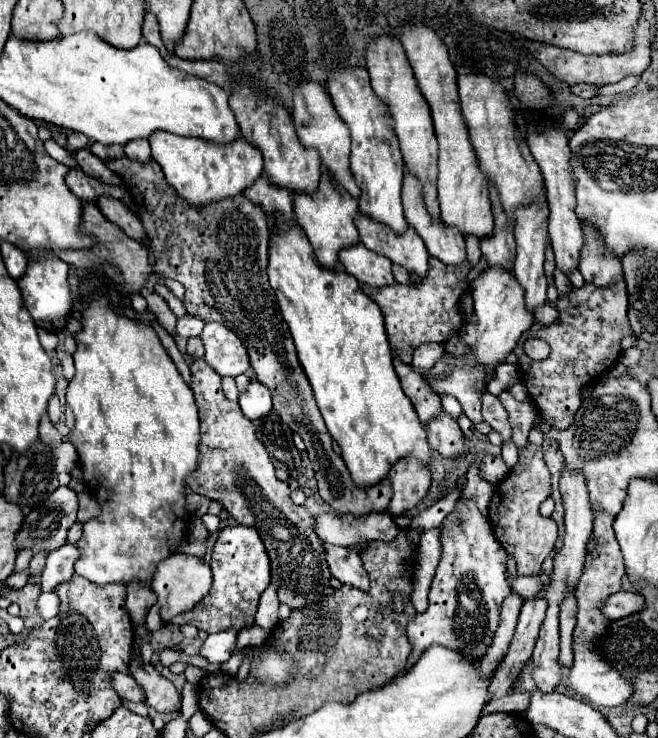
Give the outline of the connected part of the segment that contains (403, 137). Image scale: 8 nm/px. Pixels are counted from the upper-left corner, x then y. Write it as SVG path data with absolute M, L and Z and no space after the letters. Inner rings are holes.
M379 37L367 47L367 71L371 77L371 87L375 95L387 105L389 115L393 119L393 131L399 139L403 161L407 169L421 181L423 185L423 203L429 215L437 221L439 219L439 203L437 203L437 139L431 123L431 113L427 101L423 99L411 65L407 63L405 51L401 43L391 37Z

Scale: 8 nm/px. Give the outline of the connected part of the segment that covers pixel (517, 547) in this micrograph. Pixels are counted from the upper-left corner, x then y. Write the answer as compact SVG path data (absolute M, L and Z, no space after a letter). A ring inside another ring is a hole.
M531 443L521 451L519 463L513 473L495 487L495 495L489 505L489 521L493 533L503 549L515 557L517 571L521 575L533 575L541 571L543 559L553 551L557 539L557 525L553 519L545 519L539 513L539 505L551 495L551 473L545 467L543 451Z

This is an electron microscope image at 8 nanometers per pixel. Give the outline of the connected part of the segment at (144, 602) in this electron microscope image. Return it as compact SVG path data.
M131 583L127 587L125 607L127 607L127 611L129 611L131 621L133 621L135 627L141 627L145 623L145 615L155 605L155 601L157 601L157 597L155 597L155 593L147 585Z

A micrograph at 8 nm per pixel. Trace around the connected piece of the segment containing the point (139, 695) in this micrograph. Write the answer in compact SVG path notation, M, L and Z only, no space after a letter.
M125 673L113 675L113 687L121 699L127 699L131 703L145 703L147 701L147 697L143 695L143 689L139 687L139 683L135 683L135 679L131 675L125 675Z

